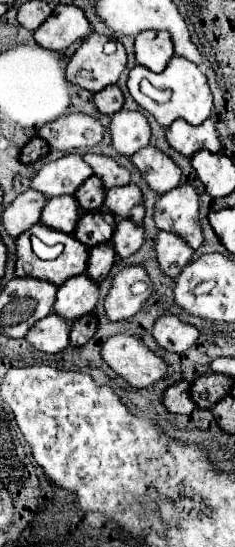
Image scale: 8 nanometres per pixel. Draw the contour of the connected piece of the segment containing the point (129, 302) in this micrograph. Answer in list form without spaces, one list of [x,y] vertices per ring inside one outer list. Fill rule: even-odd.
[[[128,265],[128,267],[120,269],[116,273],[116,277],[112,281],[112,289],[104,301],[108,319],[124,321],[124,319],[134,317],[144,307],[144,303],[148,301],[152,291],[154,291],[154,285],[152,285],[146,269],[142,269],[142,265]],[[136,281],[148,283],[148,289],[140,295],[132,293],[132,283],[136,283]]]

